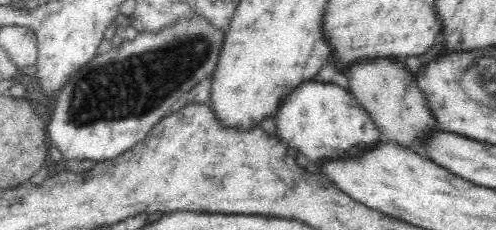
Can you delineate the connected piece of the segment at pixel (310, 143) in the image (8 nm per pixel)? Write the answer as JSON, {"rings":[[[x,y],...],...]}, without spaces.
{"rings":[[[319,79],[298,84],[279,103],[274,117],[276,135],[306,156],[310,165],[325,159],[350,157],[364,153],[379,142],[379,127],[346,87]]]}

